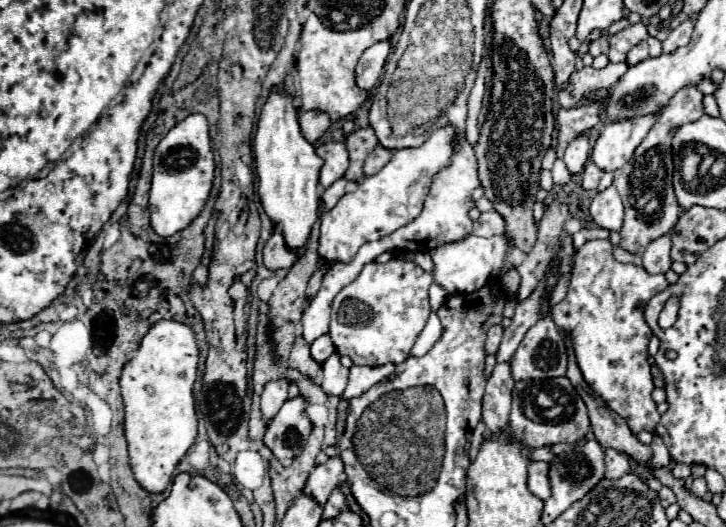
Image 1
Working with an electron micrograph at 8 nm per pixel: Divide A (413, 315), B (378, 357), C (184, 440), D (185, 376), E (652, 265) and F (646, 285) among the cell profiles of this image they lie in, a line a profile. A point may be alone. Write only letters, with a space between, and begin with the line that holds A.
A B
C D
E
F

